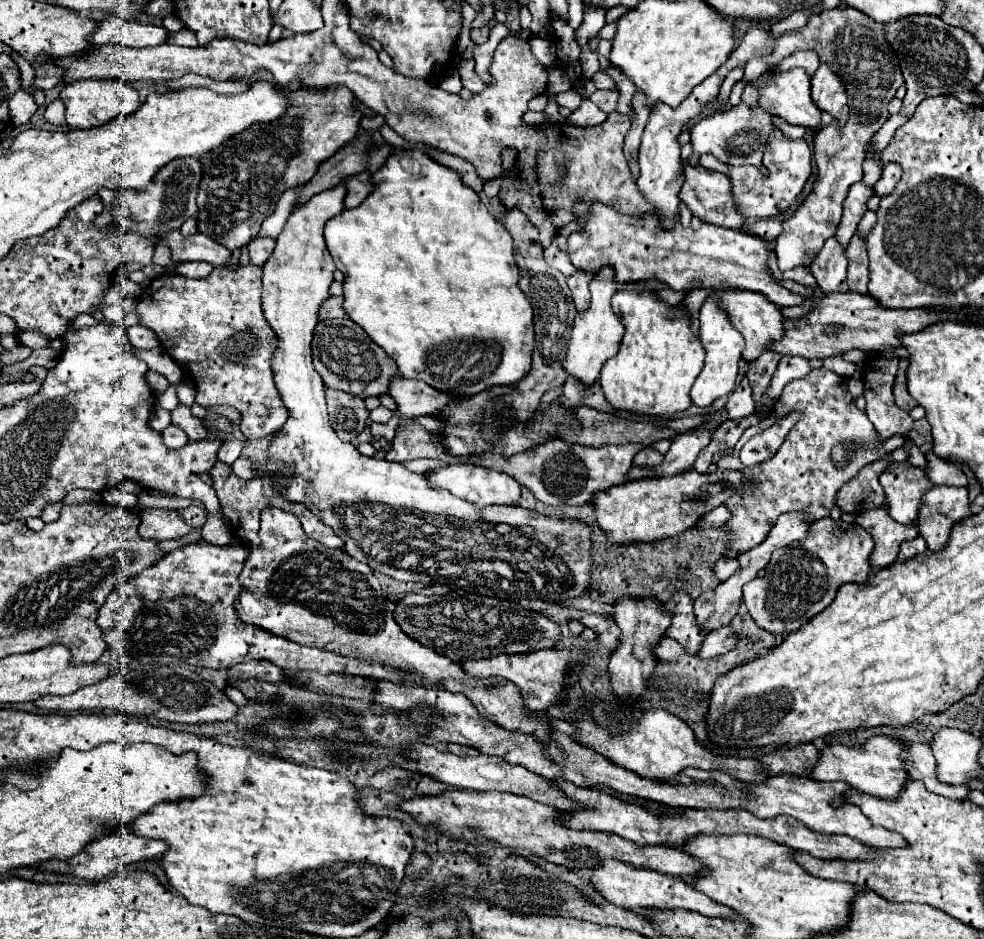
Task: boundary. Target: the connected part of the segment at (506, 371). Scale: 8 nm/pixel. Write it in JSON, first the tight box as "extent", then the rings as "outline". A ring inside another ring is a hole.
{"extent":[325,148,533,398],"outline":[[[421,148],[393,150],[393,154],[383,164],[383,168],[379,172],[375,172],[371,176],[371,180],[375,182],[375,190],[371,190],[371,196],[367,196],[359,208],[343,210],[339,216],[331,218],[325,226],[327,250],[345,268],[345,280],[343,280],[343,298],[345,298],[343,310],[345,310],[345,314],[357,326],[361,326],[367,332],[367,336],[395,360],[401,376],[405,376],[405,378],[423,380],[423,382],[427,382],[429,386],[433,386],[441,392],[461,396],[461,398],[463,396],[475,396],[477,392],[483,392],[491,386],[509,386],[509,384],[519,382],[519,378],[523,378],[531,368],[533,310],[531,310],[531,304],[527,302],[527,298],[523,296],[523,292],[517,286],[519,270],[517,270],[515,256],[513,256],[511,234],[505,230],[505,226],[501,222],[497,222],[489,214],[487,206],[481,204],[477,192],[461,182],[461,176],[455,170],[435,162]]]}

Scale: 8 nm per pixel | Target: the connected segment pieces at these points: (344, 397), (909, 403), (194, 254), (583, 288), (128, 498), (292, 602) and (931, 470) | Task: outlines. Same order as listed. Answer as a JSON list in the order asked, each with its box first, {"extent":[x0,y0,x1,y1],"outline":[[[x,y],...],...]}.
[{"extent":[325,388,369,442],"outline":[[[325,388],[325,398],[329,408],[329,422],[337,436],[343,442],[351,442],[353,438],[357,438],[363,432],[365,422],[369,418],[369,410],[363,398],[355,398],[341,390],[329,388]]]},{"extent":[893,364,917,410],"outline":[[[899,364],[899,370],[897,370],[897,378],[895,378],[895,386],[893,386],[893,394],[895,394],[895,404],[901,408],[901,410],[911,410],[917,406],[917,402],[909,396],[907,392],[907,386],[905,386],[905,372],[907,372],[907,364]]]},{"extent":[163,230,231,266],"outline":[[[173,230],[163,238],[171,246],[173,262],[189,262],[189,260],[203,260],[213,266],[231,266],[229,256],[231,252],[219,246],[215,240],[207,238],[205,234],[193,234],[183,238],[179,230]]]},{"extent":[567,270,591,312],"outline":[[[579,270],[573,276],[567,278],[571,298],[573,298],[577,312],[587,310],[587,306],[589,306],[589,282],[591,282],[591,274],[585,274],[585,272],[579,272]]]},{"extent":[102,487,139,508],"outline":[[[117,487],[103,491],[102,497],[105,503],[124,508],[135,508],[139,504],[138,495],[126,493]]]},{"extent":[235,506,549,740],"outline":[[[267,506],[261,512],[259,538],[263,542],[261,548],[251,550],[243,572],[239,574],[239,578],[241,578],[239,582],[243,586],[243,592],[239,594],[239,600],[235,600],[235,612],[241,622],[255,624],[271,634],[283,636],[283,638],[303,644],[303,646],[315,646],[315,648],[323,648],[323,650],[327,648],[327,650],[335,650],[337,654],[353,656],[353,658],[359,658],[359,656],[373,658],[373,660],[383,662],[385,666],[391,666],[391,668],[417,672],[419,676],[423,676],[425,682],[439,682],[443,686],[443,690],[465,694],[475,704],[479,714],[483,714],[483,718],[491,718],[495,724],[505,726],[507,730],[521,730],[521,732],[535,736],[537,740],[547,740],[547,736],[549,736],[547,718],[537,718],[523,706],[523,698],[521,698],[517,686],[513,686],[511,682],[501,680],[501,678],[477,678],[475,680],[467,672],[463,672],[461,666],[455,664],[453,660],[449,660],[449,658],[437,654],[433,648],[427,648],[421,642],[409,638],[395,622],[393,612],[389,610],[389,604],[381,592],[375,572],[367,564],[353,560],[347,552],[331,550],[331,548],[323,546],[321,542],[315,542],[313,538],[309,538],[293,512],[285,512],[285,510]]]},{"extent":[927,454,967,486],"outline":[[[927,454],[927,476],[937,486],[967,486],[967,476],[953,464],[939,460],[933,454]]]}]

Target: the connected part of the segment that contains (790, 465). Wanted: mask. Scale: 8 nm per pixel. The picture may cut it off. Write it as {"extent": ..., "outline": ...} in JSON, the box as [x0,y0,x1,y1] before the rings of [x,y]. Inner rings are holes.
{"extent":[717,368,903,558],"outline":[[[819,368],[799,380],[791,380],[783,388],[783,394],[777,400],[773,412],[757,426],[751,426],[745,430],[745,434],[739,438],[739,442],[733,448],[735,450],[733,456],[721,458],[717,462],[717,470],[737,470],[743,474],[745,482],[751,482],[751,484],[743,484],[739,494],[735,494],[723,502],[725,508],[731,510],[731,518],[725,522],[725,528],[727,528],[725,556],[737,558],[739,554],[743,554],[743,552],[755,548],[759,542],[763,542],[763,538],[769,534],[771,526],[775,526],[779,514],[801,510],[813,522],[821,520],[823,516],[829,516],[831,508],[835,506],[835,494],[841,490],[843,484],[847,484],[851,478],[855,478],[855,474],[859,474],[859,470],[863,466],[883,458],[885,454],[889,454],[901,446],[903,446],[901,442],[889,442],[883,446],[875,444],[873,424],[869,422],[867,414],[855,406],[855,398],[847,390],[847,380],[841,378],[839,374]],[[791,412],[799,412],[801,418],[789,430],[779,452],[773,458],[769,458],[767,462],[753,466],[751,470],[745,468],[739,460],[739,452],[741,452],[743,444],[749,438],[753,438],[755,434],[773,426],[783,416],[789,416]],[[855,440],[865,442],[861,446],[859,454],[855,454],[855,460],[851,460],[849,466],[845,466],[843,470],[835,468],[833,460],[831,460],[833,446],[839,442],[855,442]]]}

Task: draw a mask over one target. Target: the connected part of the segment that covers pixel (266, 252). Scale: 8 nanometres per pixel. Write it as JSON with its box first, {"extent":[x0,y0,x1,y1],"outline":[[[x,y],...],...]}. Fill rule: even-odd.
{"extent":[247,238,275,266],"outline":[[[253,238],[247,248],[249,248],[249,262],[253,266],[263,266],[267,262],[267,258],[271,256],[275,246],[273,238]]]}

